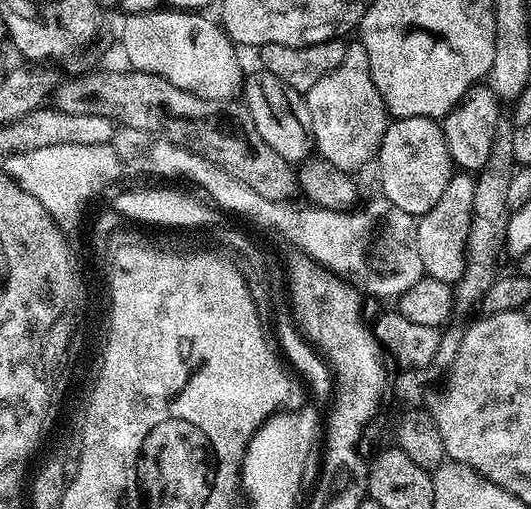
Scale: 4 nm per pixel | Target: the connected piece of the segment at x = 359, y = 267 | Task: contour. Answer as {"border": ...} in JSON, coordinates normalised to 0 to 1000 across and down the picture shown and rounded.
{"border":[[[395,320],[390,326],[390,346],[367,350],[365,360],[405,397],[399,399],[412,413],[433,415],[490,446],[527,458],[542,475],[565,489],[561,493],[582,511],[591,513],[616,534],[653,550],[657,558],[667,560],[691,582],[697,578],[708,583],[751,585],[800,542],[795,509],[789,507],[785,428],[721,387],[710,387],[682,407],[661,407],[653,413],[621,413],[573,395],[557,399],[554,391],[503,393],[499,385],[486,383],[476,371],[461,371],[454,358],[441,352],[424,332],[414,332],[407,322]]]}

